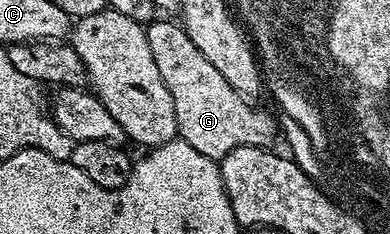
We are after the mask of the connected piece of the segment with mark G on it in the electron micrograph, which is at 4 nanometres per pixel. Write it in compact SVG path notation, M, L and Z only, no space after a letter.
M156 19L147 26L150 52L154 55L154 64L158 67L158 75L162 75L162 83L166 83L166 91L170 91L170 99L174 99L175 115L178 119L179 140L190 143L194 151L202 151L202 155L219 159L234 147L243 145L271 146L272 140L278 137L278 121L264 109L255 109L247 96L240 94L222 77L221 72L210 63L202 51L191 42L190 35L183 24L176 25L172 19Z

